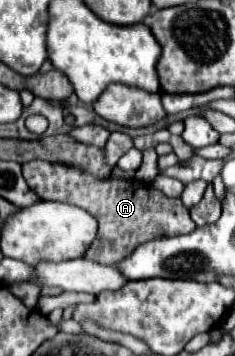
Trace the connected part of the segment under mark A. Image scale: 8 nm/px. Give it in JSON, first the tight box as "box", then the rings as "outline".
{"box":[22,160,196,264],"outline":[[[32,160],[22,164],[22,172],[28,186],[42,200],[58,200],[80,206],[98,220],[98,228],[102,230],[102,240],[94,240],[90,248],[84,252],[84,258],[90,258],[98,264],[120,262],[134,246],[138,246],[138,242],[148,242],[160,236],[190,234],[196,228],[188,208],[182,204],[180,198],[166,198],[162,192],[148,188],[138,180],[122,180],[122,178],[96,180],[74,168],[42,160]]]}

